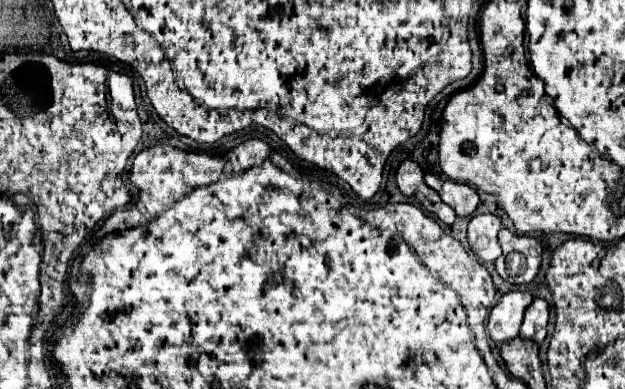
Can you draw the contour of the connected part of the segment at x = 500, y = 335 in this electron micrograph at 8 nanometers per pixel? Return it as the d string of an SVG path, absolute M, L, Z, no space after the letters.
M508 292L502 296L502 300L492 308L488 330L496 344L502 344L504 340L516 338L520 332L520 324L524 318L524 310L530 306L532 294L530 292Z

